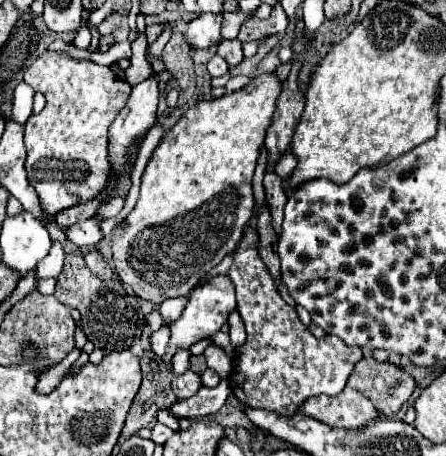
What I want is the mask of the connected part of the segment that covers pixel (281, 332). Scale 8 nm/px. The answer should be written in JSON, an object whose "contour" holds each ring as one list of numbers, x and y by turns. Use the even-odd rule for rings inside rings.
{"contour":[[245,227,241,243,233,251,233,265,227,273,237,293,237,311,245,323,247,341,235,349,229,387,233,395,251,409,267,409,275,413,297,413,299,407,317,395,337,395,355,363,363,357,359,347,349,347,335,335,315,339,301,323,295,309,277,293,277,285,269,275,257,249,259,237,253,227]]}

